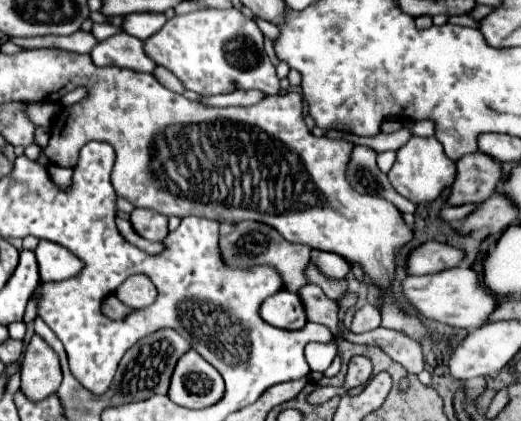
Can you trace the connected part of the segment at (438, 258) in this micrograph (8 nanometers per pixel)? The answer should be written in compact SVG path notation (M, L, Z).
M429 241L417 247L407 261L407 271L409 275L427 275L427 273L439 273L445 269L453 269L461 265L465 259L465 251L439 243L439 241Z

